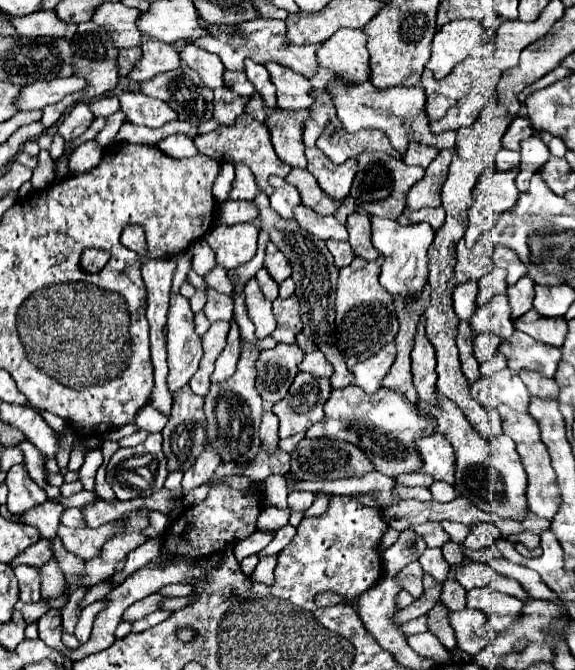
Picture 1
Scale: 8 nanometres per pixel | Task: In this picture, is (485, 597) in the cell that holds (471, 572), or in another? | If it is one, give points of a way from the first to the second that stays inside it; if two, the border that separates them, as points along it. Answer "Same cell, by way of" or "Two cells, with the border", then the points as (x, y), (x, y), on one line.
Two cells, with the border (467, 591), (489, 586), (498, 592), (515, 596), (523, 603)

